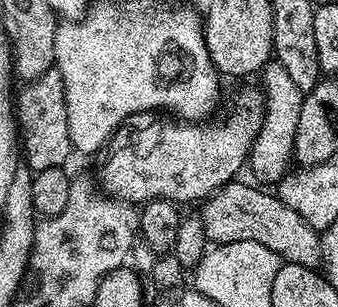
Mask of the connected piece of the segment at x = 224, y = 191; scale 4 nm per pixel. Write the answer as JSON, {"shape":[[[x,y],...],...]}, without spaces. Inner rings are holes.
{"shape":[[[238,178],[231,180],[219,192],[213,192],[201,201],[202,228],[209,243],[219,245],[251,240],[274,251],[282,262],[317,269],[322,263],[320,232],[286,206],[273,191],[240,181]]]}

